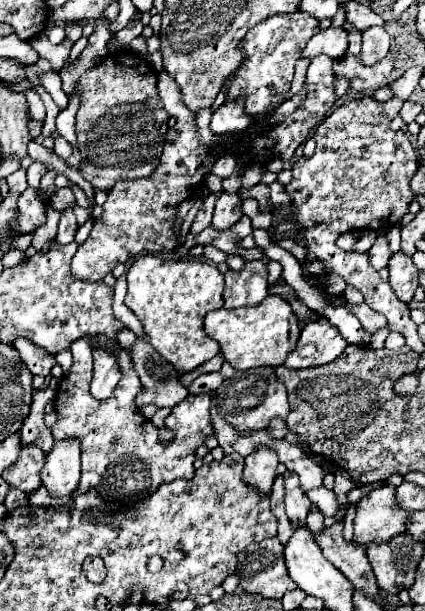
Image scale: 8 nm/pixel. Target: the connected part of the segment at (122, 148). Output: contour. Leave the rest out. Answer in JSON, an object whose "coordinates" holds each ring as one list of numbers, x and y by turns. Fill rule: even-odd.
{"coordinates":[[108,54,98,66,80,76,76,92,80,94,80,108,76,114,76,136,82,152,80,174,90,180,94,190,110,190,122,178,144,178,154,172,160,162,164,136,168,132,168,112,164,110,158,88,158,76,150,64,140,56,130,54]]}

